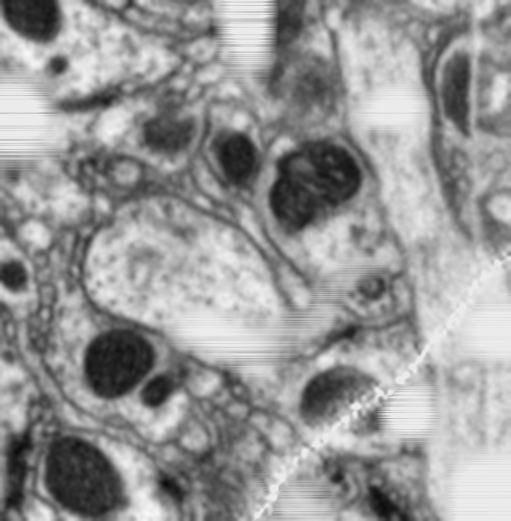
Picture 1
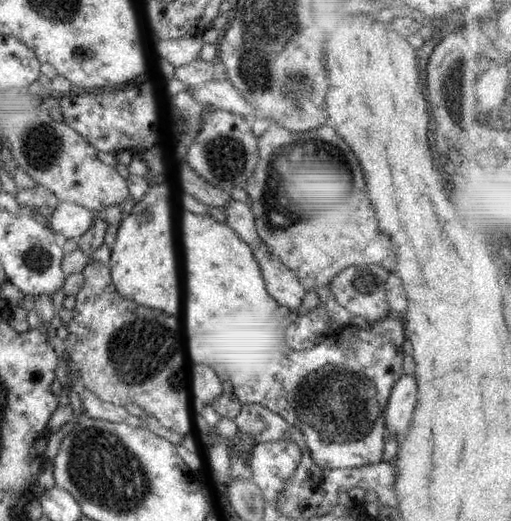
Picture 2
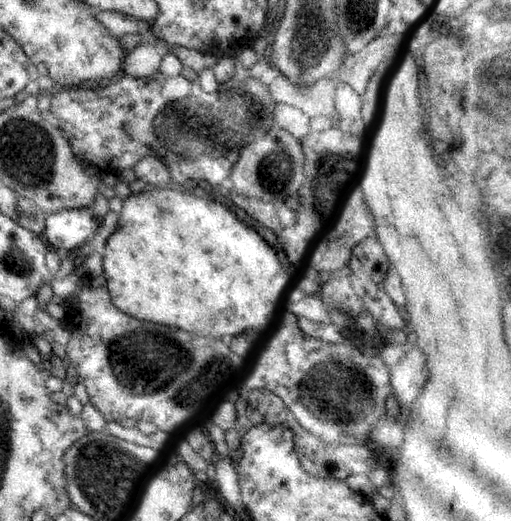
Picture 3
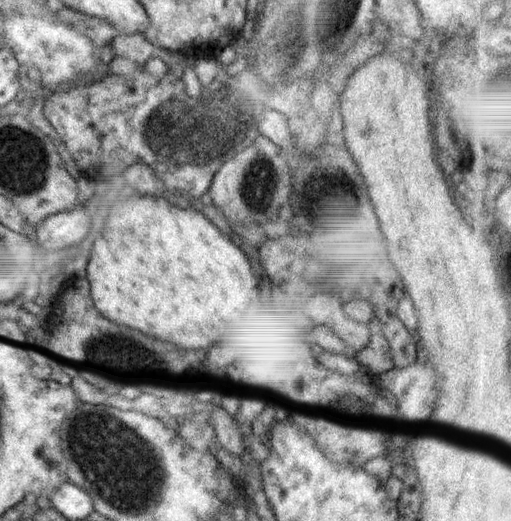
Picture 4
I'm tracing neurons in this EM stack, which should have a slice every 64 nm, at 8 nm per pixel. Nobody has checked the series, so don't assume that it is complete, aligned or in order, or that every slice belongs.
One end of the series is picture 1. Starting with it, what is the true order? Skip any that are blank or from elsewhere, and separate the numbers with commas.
1, 2, 3, 4

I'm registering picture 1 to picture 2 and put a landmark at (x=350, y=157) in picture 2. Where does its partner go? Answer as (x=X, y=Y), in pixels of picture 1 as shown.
(x=357, y=161)

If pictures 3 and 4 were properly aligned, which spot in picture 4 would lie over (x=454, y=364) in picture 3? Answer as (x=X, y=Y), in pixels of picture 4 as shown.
(x=459, y=393)

